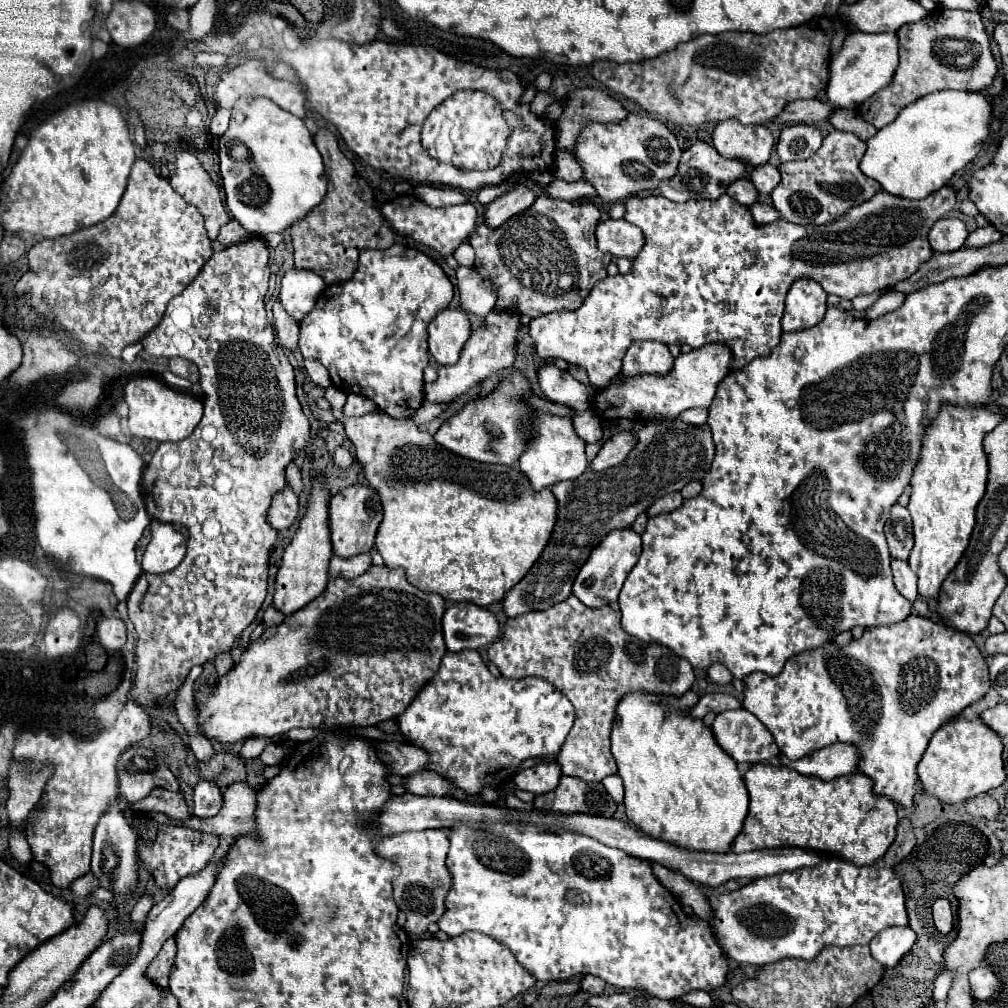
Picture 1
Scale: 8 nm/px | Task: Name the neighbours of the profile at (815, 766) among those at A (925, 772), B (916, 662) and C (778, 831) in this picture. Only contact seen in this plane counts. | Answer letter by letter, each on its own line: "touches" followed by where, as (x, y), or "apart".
A: apart
B: touches (827, 746)
C: touches (816, 776)

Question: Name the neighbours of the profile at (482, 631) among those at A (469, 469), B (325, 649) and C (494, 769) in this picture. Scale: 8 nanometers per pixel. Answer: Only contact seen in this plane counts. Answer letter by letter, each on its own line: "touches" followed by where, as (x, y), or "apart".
A: touches (468, 601)
B: touches (442, 629)
C: touches (463, 650)

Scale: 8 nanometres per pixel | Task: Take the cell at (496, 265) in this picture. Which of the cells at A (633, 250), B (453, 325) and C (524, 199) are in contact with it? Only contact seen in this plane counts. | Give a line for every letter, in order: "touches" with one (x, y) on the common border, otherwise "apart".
A: touches (597, 244)
B: apart
C: touches (508, 219)

